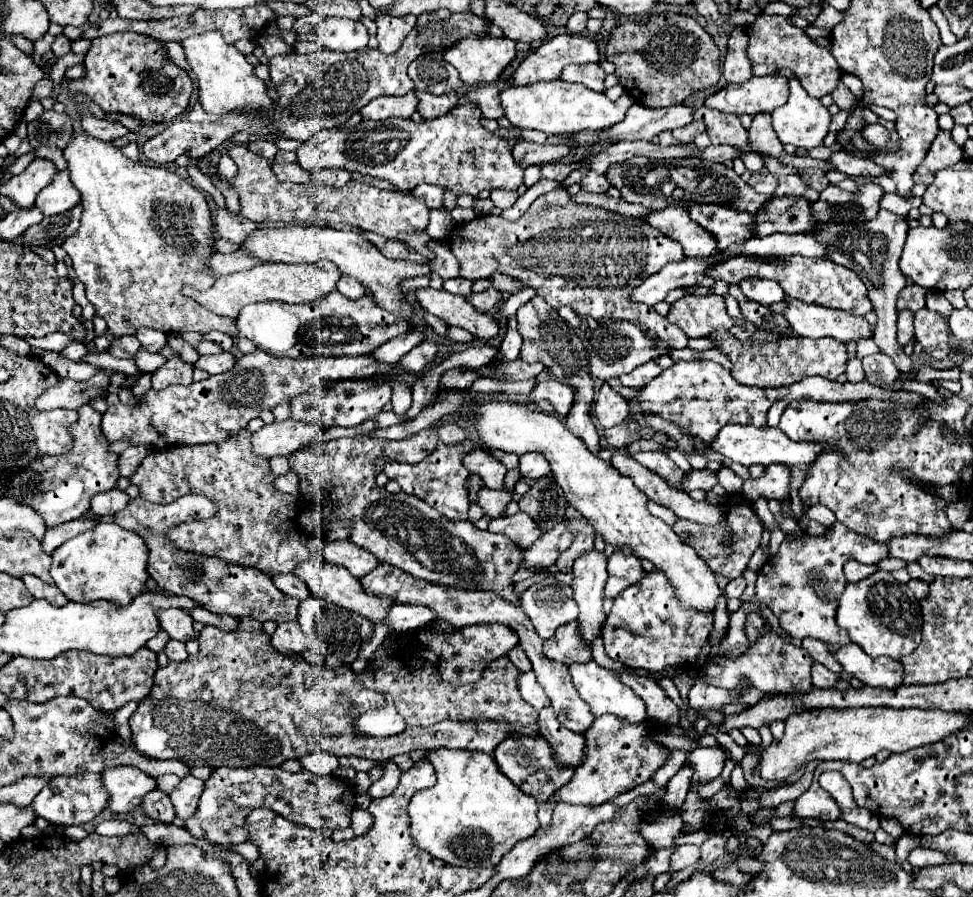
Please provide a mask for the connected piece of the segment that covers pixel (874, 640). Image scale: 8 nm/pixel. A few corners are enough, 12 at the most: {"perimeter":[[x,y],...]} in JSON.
{"perimeter":[[888,571],[846,585],[836,623],[870,657],[918,647],[922,615]]}

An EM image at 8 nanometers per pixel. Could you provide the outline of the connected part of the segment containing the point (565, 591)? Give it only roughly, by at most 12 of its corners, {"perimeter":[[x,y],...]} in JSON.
{"perimeter":[[552,577],[520,599],[536,633],[550,639],[576,619],[572,589]]}

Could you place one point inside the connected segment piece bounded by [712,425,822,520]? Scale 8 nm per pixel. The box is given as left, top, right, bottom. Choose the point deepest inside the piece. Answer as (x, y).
(745, 444)

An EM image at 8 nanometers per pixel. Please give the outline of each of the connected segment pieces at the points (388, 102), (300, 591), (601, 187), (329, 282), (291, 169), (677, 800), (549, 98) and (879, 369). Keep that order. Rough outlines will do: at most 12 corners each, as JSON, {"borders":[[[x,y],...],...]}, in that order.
{"borders":[[[414,93],[378,97],[360,109],[362,119],[408,119]],[[276,573],[272,581],[288,597],[302,601],[310,595],[294,575]],[[590,171],[582,179],[582,191],[606,193],[610,183],[604,175]],[[332,261],[262,263],[184,295],[236,319],[248,303],[308,303],[336,289]],[[272,161],[272,171],[280,181],[308,183],[312,173],[300,165],[280,165]],[[682,767],[666,785],[662,803],[680,809],[692,769]],[[562,79],[506,87],[504,117],[548,135],[606,129],[634,103]],[[884,353],[864,357],[866,381],[880,387],[898,379]]]}

